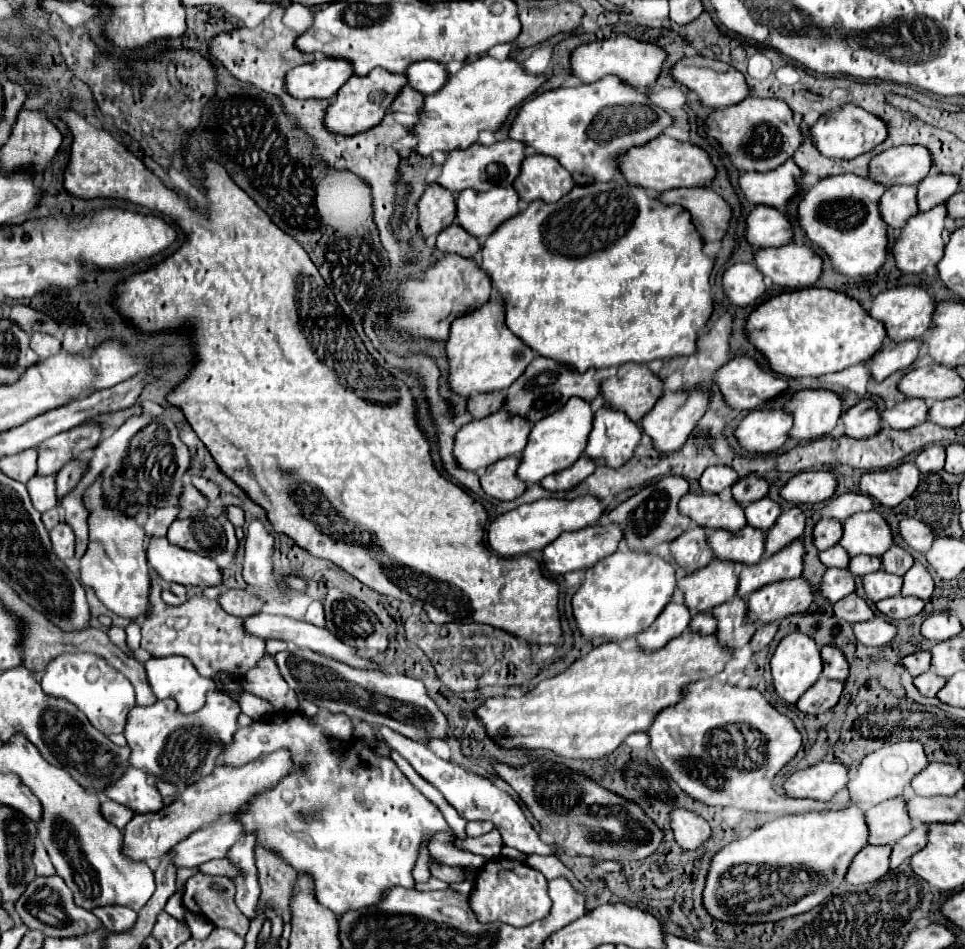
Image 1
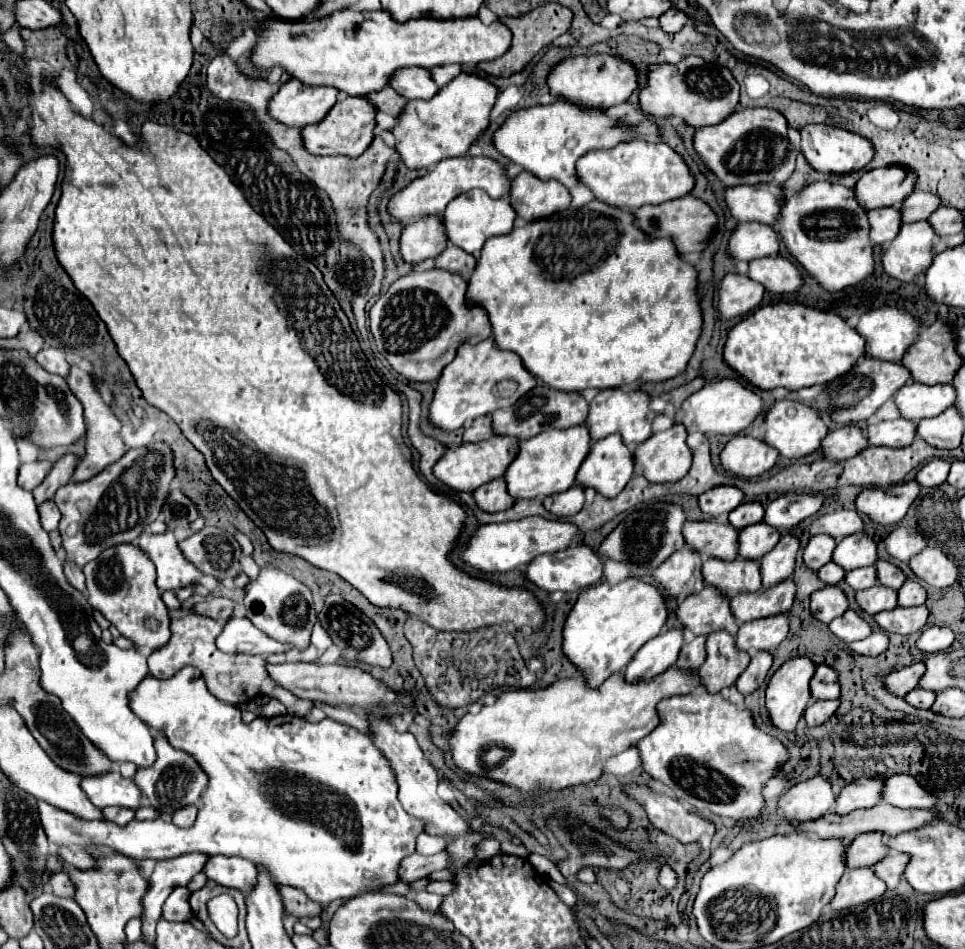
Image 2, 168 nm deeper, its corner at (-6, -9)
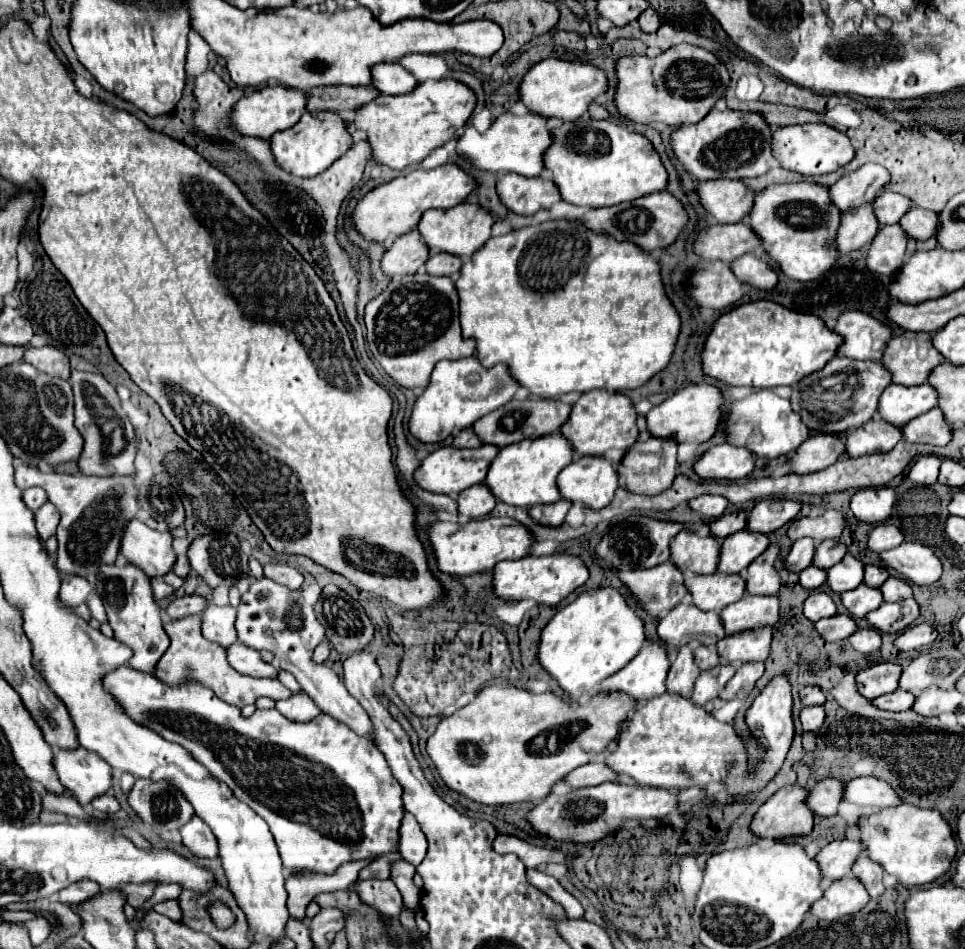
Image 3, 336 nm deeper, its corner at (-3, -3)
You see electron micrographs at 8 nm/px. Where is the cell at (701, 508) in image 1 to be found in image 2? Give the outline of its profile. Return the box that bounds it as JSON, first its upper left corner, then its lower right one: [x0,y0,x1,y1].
[683,522,739,560]

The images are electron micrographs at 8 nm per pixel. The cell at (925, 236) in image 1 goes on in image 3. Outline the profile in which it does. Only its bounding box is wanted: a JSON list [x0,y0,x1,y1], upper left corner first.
[868,224,910,276]

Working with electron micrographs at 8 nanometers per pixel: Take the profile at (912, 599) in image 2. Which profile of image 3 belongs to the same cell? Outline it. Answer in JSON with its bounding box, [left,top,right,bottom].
[880,576,914,602]

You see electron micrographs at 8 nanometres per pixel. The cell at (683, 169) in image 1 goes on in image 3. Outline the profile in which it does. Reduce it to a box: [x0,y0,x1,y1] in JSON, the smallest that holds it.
[544,120,668,206]

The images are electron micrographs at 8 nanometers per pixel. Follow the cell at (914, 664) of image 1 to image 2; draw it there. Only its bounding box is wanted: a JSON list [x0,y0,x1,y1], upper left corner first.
[883,662,923,696]

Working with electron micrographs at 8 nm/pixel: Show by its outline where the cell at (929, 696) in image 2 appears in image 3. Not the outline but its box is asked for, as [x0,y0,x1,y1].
[874,690,916,712]

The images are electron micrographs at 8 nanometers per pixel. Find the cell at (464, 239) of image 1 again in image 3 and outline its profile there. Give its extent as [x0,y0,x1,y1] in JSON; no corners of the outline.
[426,252,462,280]

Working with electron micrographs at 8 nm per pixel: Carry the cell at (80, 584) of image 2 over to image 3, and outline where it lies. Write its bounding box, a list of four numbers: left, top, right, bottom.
[60,574,92,606]

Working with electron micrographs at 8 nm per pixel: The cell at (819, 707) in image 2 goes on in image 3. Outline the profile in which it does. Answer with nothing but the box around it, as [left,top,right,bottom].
[800,706,824,732]

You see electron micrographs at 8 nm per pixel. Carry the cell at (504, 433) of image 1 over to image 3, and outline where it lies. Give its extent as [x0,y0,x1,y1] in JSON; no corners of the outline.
[414,444,500,494]

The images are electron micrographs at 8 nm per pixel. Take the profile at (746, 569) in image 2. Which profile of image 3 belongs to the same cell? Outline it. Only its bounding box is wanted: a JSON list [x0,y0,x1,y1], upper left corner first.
[684,574,746,612]

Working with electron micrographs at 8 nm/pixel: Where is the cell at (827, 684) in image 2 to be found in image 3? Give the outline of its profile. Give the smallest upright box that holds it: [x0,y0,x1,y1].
[800,686,826,706]

